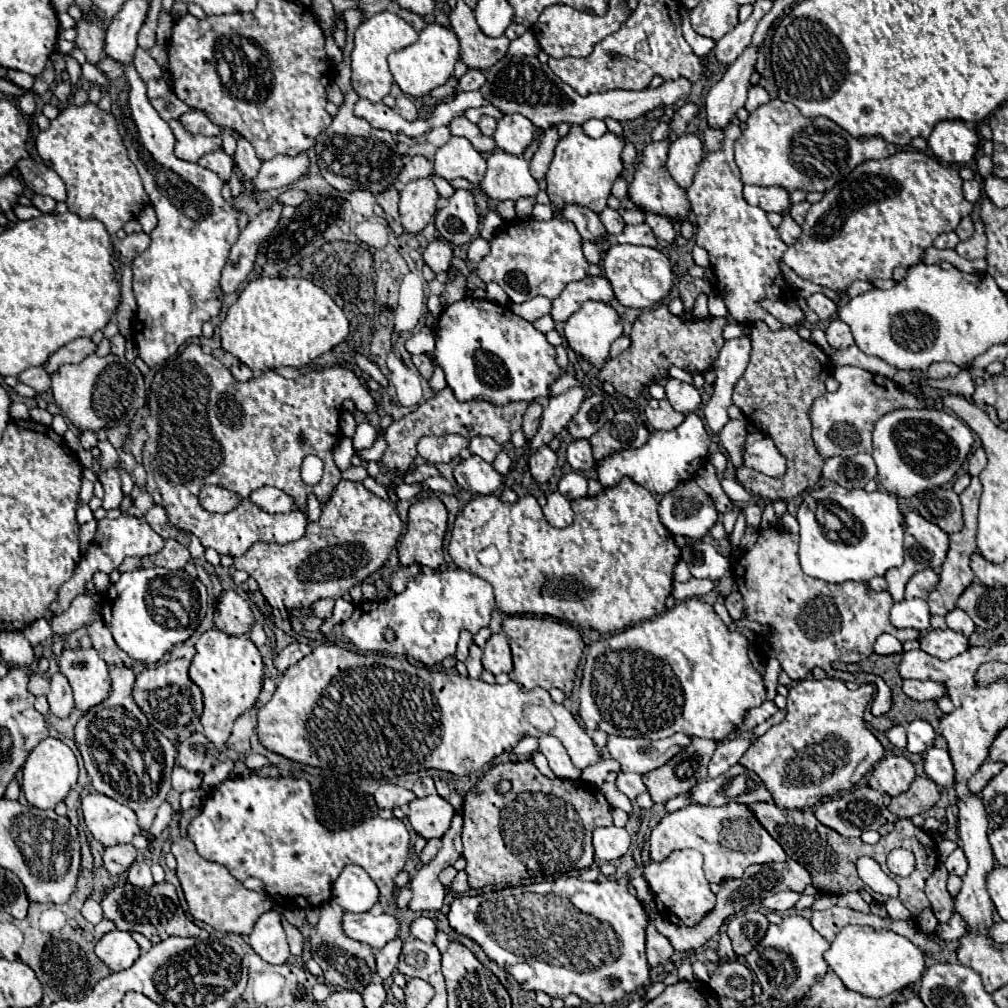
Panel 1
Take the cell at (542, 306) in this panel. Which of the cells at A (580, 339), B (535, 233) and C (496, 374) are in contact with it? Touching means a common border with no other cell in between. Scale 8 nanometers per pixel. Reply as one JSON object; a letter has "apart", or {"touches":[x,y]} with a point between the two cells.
{"A":"apart","B":{"touches":[533,297]},"C":{"touches":[519,315]}}

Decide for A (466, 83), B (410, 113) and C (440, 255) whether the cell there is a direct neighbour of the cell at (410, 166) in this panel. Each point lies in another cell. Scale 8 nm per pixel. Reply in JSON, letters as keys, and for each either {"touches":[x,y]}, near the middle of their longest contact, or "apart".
{"A":"apart","B":"apart","C":"apart"}

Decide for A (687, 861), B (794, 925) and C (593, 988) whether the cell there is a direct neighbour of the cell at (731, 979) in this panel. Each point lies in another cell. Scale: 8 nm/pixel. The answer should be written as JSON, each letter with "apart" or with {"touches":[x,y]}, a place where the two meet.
{"A":"apart","B":{"touches":[750,969]},"C":"apart"}

